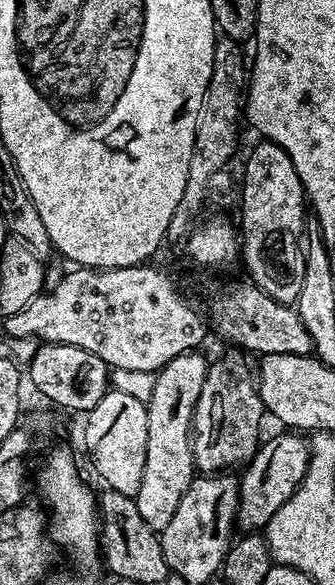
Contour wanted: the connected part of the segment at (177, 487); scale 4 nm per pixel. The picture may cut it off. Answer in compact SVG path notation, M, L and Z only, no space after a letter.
M197 351L184 353L158 369L152 378L153 390L147 396L147 463L143 463L143 483L139 483L135 500L143 523L158 531L171 523L183 491L191 487L195 476L189 438L195 403L199 391L203 391L207 372L207 361L199 354Z

